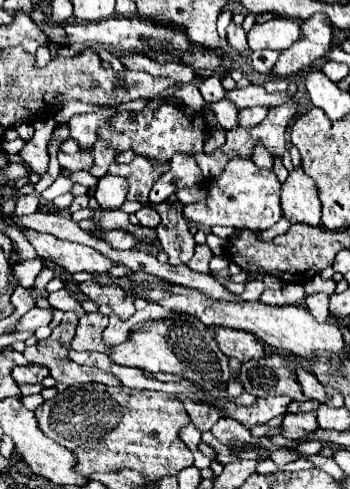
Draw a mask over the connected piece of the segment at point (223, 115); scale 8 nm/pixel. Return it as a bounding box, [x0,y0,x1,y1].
[206,100,239,130]

